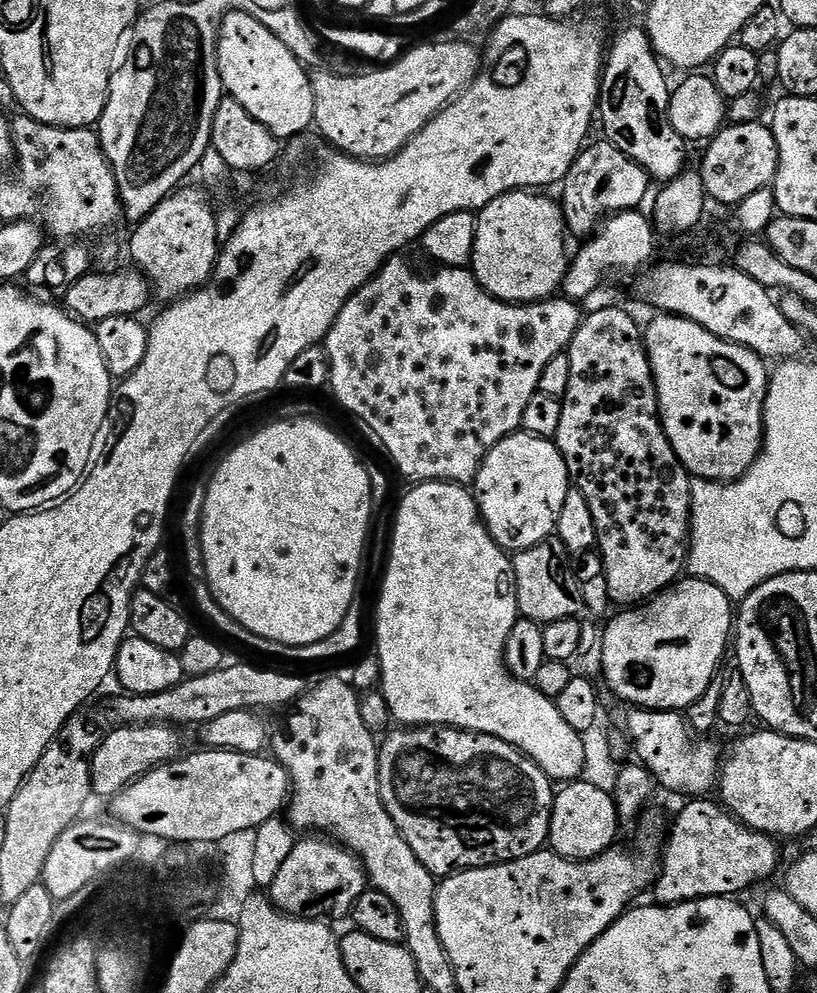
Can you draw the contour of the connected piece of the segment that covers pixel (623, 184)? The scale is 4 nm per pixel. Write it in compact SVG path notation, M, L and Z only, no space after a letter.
M609 142L589 143L570 166L562 181L562 207L567 231L571 235L573 232L576 236L584 236L580 238L591 237L608 217L639 209L640 203L649 199L648 184L650 177L647 170L632 161L615 145Z

